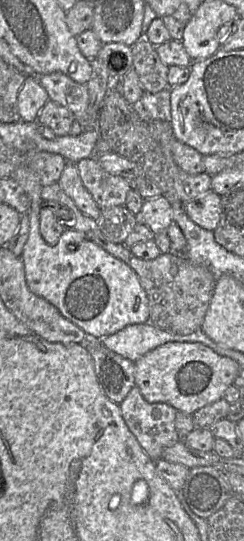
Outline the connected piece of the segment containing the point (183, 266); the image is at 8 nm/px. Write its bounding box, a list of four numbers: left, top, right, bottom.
[41,182,216,335]

